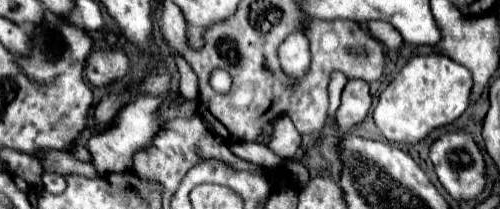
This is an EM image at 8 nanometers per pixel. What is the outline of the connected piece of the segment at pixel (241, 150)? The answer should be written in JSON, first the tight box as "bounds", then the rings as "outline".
{"bounds":[230,142,276,170],"outline":[[[236,142],[230,146],[230,152],[234,152],[236,158],[256,164],[256,166],[264,166],[268,170],[276,168],[276,154],[264,146],[264,144],[256,144],[256,142]]]}

